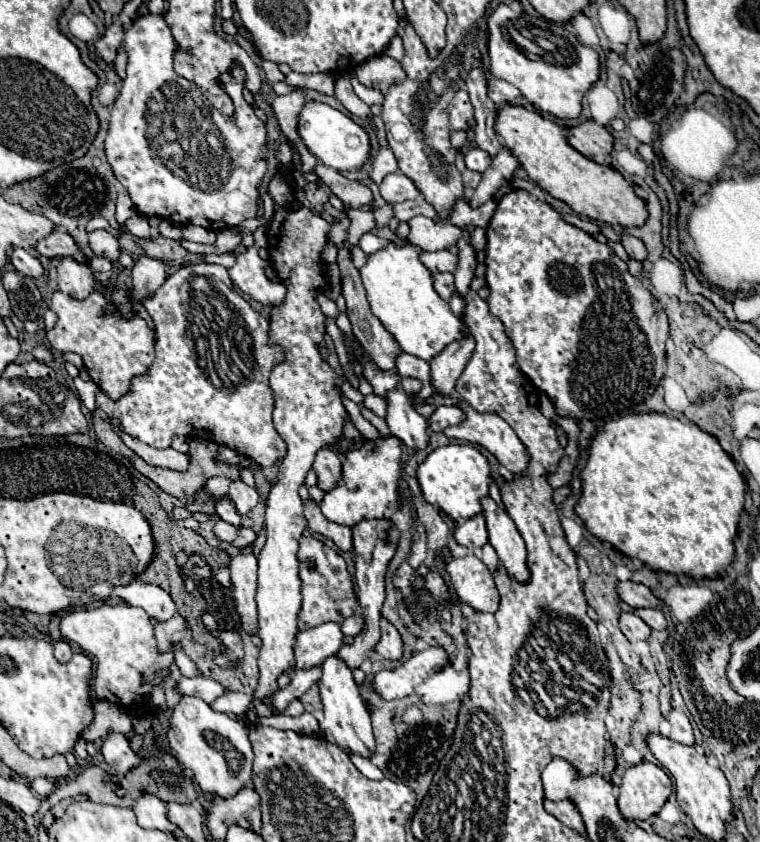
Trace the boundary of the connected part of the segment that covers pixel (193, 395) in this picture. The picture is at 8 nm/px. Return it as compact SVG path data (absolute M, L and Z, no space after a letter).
M197 263L173 271L153 297L143 299L143 307L155 323L155 361L143 375L131 379L129 391L121 399L113 401L103 391L95 393L97 407L107 413L109 421L117 419L123 433L155 449L171 447L175 435L189 439L193 433L207 433L201 437L221 443L262 467L272 466L285 457L285 441L277 435L271 419L273 389L269 387L269 371L281 359L281 351L269 347L269 321L235 293L225 267Z

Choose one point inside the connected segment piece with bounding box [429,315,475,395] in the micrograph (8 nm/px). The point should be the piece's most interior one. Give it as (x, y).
(445, 368)

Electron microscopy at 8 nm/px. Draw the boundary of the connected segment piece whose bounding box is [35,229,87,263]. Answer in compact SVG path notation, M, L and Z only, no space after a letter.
M53 229L45 239L37 241L35 251L45 257L75 257L79 263L85 263L87 259L77 251L77 245L73 237L67 231Z

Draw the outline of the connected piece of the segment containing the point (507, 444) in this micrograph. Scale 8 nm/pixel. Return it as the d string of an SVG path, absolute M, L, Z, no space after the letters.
M459 401L457 407L465 413L465 419L455 425L455 427L449 427L447 429L447 437L455 437L455 439L461 439L461 441L467 441L471 445L479 445L483 449L487 449L491 455L497 457L497 461L507 467L511 473L523 473L527 469L527 463L529 463L529 455L525 451L525 445L519 441L519 437L515 435L515 431L499 417L499 415L493 415L493 413L479 413L475 411L473 407L469 407L469 403L465 401Z

